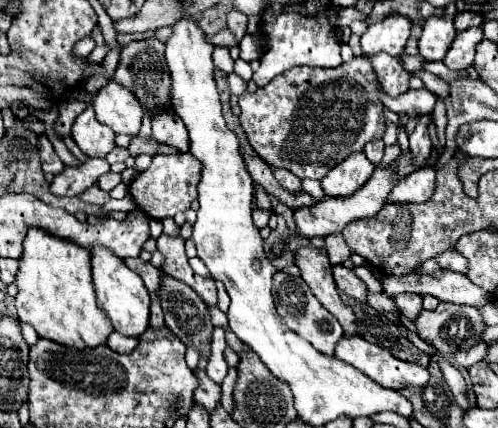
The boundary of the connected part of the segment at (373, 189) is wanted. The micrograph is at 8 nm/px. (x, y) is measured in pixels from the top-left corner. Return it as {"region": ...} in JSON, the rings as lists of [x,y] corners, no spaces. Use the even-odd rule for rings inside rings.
{"region":[[[409,154],[407,156],[399,156],[393,164],[389,164],[387,168],[375,168],[373,176],[369,178],[369,182],[357,190],[357,194],[349,196],[347,198],[331,198],[326,196],[323,200],[317,202],[317,204],[311,207],[299,208],[295,210],[295,224],[297,224],[297,232],[305,238],[311,238],[311,236],[329,236],[329,234],[335,234],[335,232],[341,232],[345,228],[345,224],[353,222],[353,220],[359,220],[359,218],[371,218],[375,216],[385,204],[387,204],[387,196],[391,192],[391,188],[395,186],[395,182],[399,178],[405,178],[407,174],[413,172],[413,164],[409,162]],[[397,170],[399,176],[395,178],[391,172]]]}

